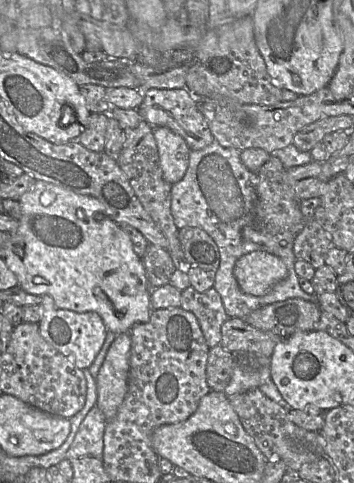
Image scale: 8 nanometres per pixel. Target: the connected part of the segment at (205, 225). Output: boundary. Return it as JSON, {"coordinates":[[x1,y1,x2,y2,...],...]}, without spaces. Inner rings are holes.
{"coordinates":[[217,140,203,149,190,151,185,175,171,188,171,213,176,227,178,229,199,227,217,244,220,264,215,273,213,287,221,296,228,317,245,318,262,306,291,298,300,298,318,304,317,294,309,295,302,290,299,276,295,271,297,258,293,245,304,223,292,227,282,235,268,235,252,227,259,180,257,174,251,172,242,163,240,154,240,150,225,148],[253,251,266,251,279,257,288,269,287,277,262,296,244,293,234,276,237,260]]}

